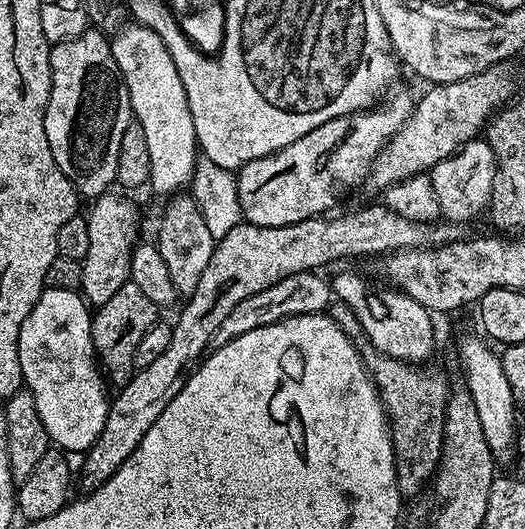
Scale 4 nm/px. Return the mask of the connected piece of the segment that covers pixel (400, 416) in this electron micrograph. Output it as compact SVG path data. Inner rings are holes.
M332 302L329 314L333 322L351 338L351 344L357 349L379 391L383 411L391 425L399 493L404 500L411 501L414 495L422 493L426 483L428 486L432 482L435 472L439 470L439 460L443 458L443 426L449 394L447 379L439 371L426 371L426 366L406 363L381 353L381 349L369 341L365 329L361 329L361 321L357 321L357 313L353 313L349 305Z

